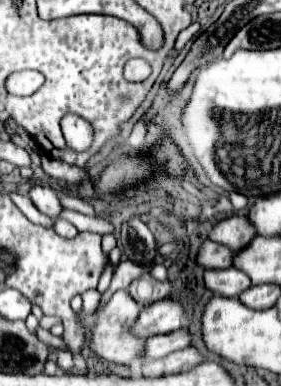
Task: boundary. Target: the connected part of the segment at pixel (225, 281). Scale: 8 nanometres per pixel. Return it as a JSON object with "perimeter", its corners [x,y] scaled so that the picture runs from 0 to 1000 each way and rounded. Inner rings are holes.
{"perimeter":[[[744,694],[730,699],[730,736],[744,751],[758,751],[779,767],[851,767],[865,751],[893,741],[886,715],[851,694]]]}

